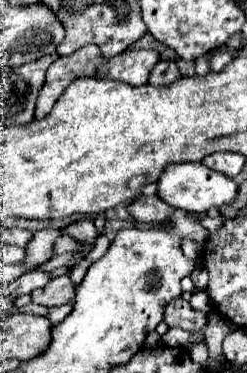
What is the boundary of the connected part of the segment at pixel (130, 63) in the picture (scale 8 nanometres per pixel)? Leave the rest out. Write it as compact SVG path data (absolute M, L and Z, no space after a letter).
M84 46L80 50L76 50L74 54L66 56L66 58L58 58L56 62L50 64L48 72L46 72L46 82L38 94L38 102L36 102L36 116L34 118L44 118L50 114L54 102L60 98L60 94L68 88L68 84L76 78L82 76L90 76L90 78L112 78L112 80L120 80L126 82L130 86L142 86L148 82L148 74L154 68L154 64L160 60L160 54L156 50L134 50L128 48L124 52L120 52L114 58L104 58L102 54L96 54L94 50L98 50L96 46Z

